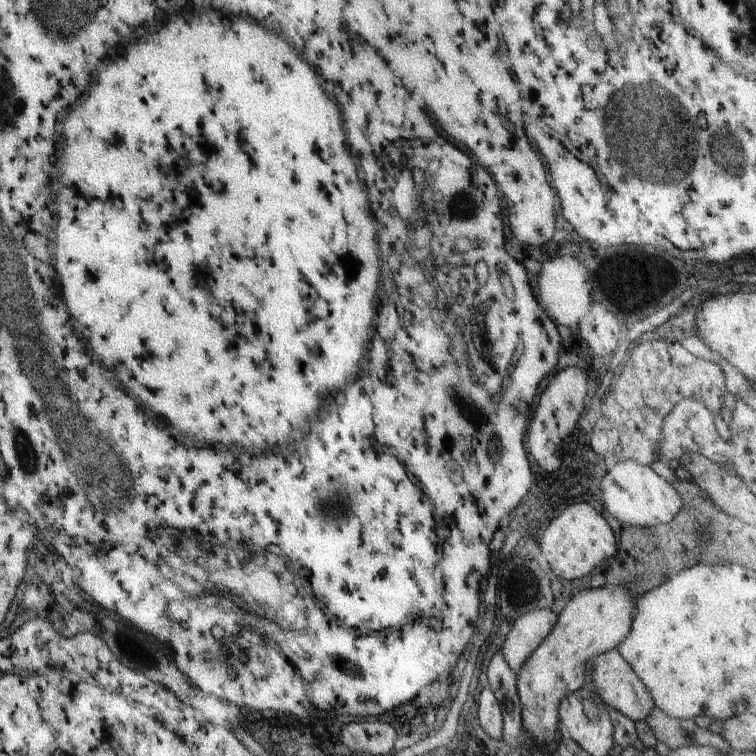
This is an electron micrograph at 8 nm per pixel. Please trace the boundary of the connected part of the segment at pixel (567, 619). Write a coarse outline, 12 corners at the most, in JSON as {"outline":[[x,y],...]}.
{"outline":[[569,596],[516,674],[524,733],[555,738],[559,700],[623,640],[639,596]]}

